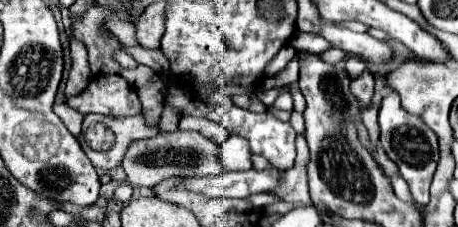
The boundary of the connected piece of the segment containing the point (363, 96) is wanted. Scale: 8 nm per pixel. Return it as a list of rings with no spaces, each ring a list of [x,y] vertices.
[[[365,71],[359,79],[355,79],[351,83],[351,93],[359,101],[361,111],[367,109],[369,103],[371,103],[371,99],[373,99],[373,93],[375,93],[375,79],[373,79],[373,75],[369,71]]]

